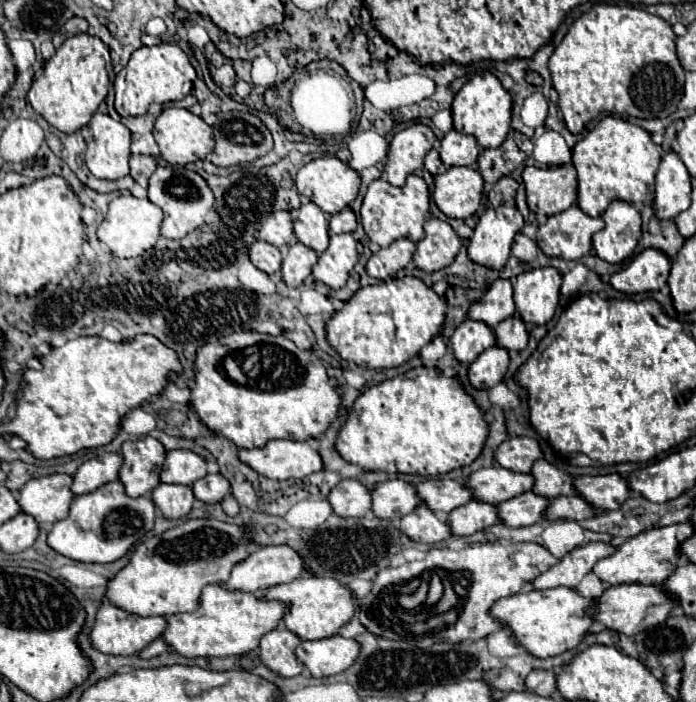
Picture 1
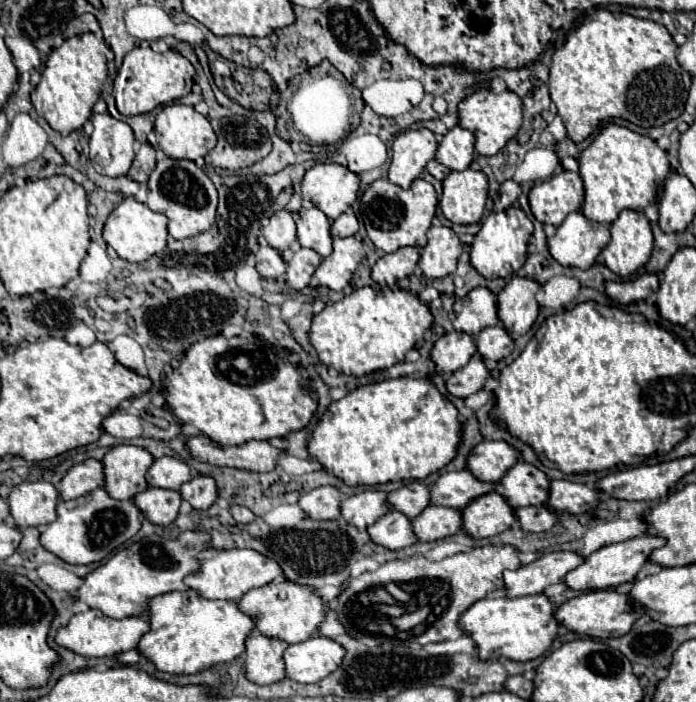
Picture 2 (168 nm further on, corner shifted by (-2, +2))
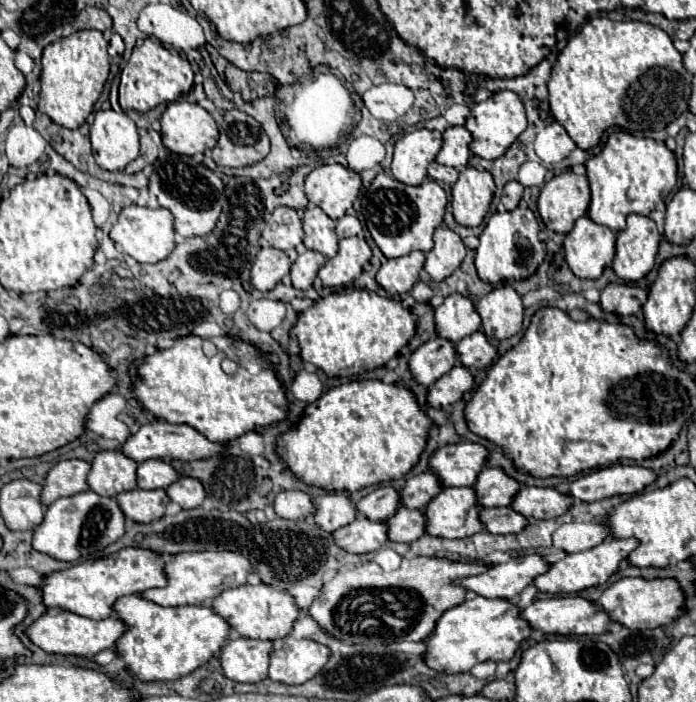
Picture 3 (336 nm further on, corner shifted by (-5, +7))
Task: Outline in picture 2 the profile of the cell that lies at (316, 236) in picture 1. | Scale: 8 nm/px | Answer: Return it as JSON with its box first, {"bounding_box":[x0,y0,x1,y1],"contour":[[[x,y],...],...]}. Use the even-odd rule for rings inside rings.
{"bounding_box":[297,202,331,256],"contour":[[[303,202],[297,214],[297,240],[303,248],[311,248],[321,256],[331,254],[331,220],[311,202]]]}

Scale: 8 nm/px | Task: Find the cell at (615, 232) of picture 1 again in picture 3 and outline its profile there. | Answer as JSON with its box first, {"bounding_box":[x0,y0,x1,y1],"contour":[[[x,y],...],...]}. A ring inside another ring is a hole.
{"bounding_box":[612,213,660,281],"contour":[[[630,213],[626,221],[626,229],[618,231],[612,269],[624,281],[638,281],[654,267],[660,233],[646,215]]]}

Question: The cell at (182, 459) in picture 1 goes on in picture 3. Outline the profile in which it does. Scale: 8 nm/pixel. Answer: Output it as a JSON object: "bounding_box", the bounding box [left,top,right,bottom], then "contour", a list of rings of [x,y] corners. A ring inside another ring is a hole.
{"bounding_box":[136,461,180,489],"contour":[[[144,461],[138,465],[136,475],[140,489],[168,489],[180,477],[180,473],[166,461]]]}

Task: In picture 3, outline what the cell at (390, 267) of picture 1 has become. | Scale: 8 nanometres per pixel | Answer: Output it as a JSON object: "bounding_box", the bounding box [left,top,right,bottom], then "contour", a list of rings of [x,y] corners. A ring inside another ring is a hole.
{"bounding_box":[376,251,424,293],"contour":[[[412,251],[408,255],[388,259],[376,273],[378,285],[382,285],[388,293],[406,293],[418,281],[418,273],[424,265],[424,253]]]}

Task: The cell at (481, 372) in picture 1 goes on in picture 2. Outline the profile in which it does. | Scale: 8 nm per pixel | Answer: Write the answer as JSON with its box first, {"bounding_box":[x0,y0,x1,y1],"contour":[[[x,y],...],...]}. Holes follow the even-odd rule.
{"bounding_box":[447,356,489,398],"contour":[[[471,356],[471,360],[463,368],[447,376],[447,390],[455,398],[467,398],[473,392],[481,390],[487,378],[489,370],[485,368],[485,362],[479,362],[479,358]]]}

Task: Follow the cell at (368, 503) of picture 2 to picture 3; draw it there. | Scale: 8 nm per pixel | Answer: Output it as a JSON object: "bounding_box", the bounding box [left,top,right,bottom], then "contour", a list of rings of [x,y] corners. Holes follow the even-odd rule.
{"bounding_box":[314,493,356,531],"contour":[[[326,493],[324,497],[318,497],[314,503],[318,507],[314,521],[318,527],[326,531],[340,529],[342,525],[348,525],[356,519],[354,501],[342,493]]]}

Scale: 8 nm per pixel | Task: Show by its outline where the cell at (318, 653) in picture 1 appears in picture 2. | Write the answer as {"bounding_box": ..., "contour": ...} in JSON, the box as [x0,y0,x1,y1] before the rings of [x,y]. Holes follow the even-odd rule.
{"bounding_box":[285,636,345,684],"contour":[[[311,636],[309,640],[291,644],[285,650],[285,676],[299,684],[319,682],[339,668],[343,654],[345,650],[337,642],[323,636]]]}

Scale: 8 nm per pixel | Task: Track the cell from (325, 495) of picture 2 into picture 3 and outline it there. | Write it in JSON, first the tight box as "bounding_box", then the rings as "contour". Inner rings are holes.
{"bounding_box":[274,491,314,519],"contour":[[[282,491],[276,495],[274,509],[284,519],[308,519],[314,513],[314,499],[306,491]]]}

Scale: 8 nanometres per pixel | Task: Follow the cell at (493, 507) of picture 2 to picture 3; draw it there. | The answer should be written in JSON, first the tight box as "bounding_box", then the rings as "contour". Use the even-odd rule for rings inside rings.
{"bounding_box":[426,487,482,537],"contour":[[[450,487],[426,507],[426,531],[438,537],[472,537],[482,533],[482,505],[474,501],[474,487]]]}

